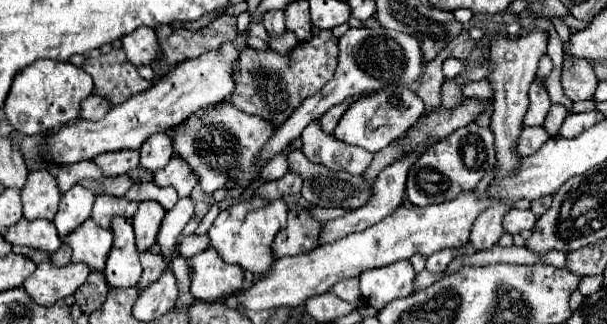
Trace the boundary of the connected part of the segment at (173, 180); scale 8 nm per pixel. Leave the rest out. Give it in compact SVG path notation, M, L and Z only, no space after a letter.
M173 155L163 169L155 171L155 183L159 187L173 187L179 197L187 197L199 183L199 177L191 171L191 167L187 167L187 163L183 163L183 159Z

